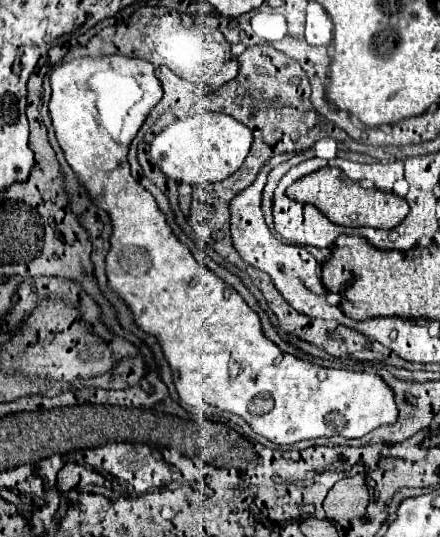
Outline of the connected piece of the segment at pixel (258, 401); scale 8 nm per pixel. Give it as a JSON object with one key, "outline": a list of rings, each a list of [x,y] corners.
{"outline":[[[119,54],[105,58],[77,58],[61,64],[51,72],[53,94],[49,116],[67,164],[77,174],[91,202],[111,218],[113,232],[105,266],[109,288],[129,306],[137,328],[157,338],[163,356],[173,370],[173,384],[181,402],[189,406],[209,404],[239,414],[257,434],[275,444],[295,444],[319,436],[361,438],[383,424],[395,424],[399,412],[393,400],[393,390],[381,376],[373,372],[321,368],[295,356],[291,356],[291,362],[281,362],[283,352],[263,334],[259,316],[229,284],[193,258],[191,250],[173,236],[155,198],[131,176],[127,164],[129,144],[147,114],[163,96],[153,70],[153,64],[147,60]]]}

